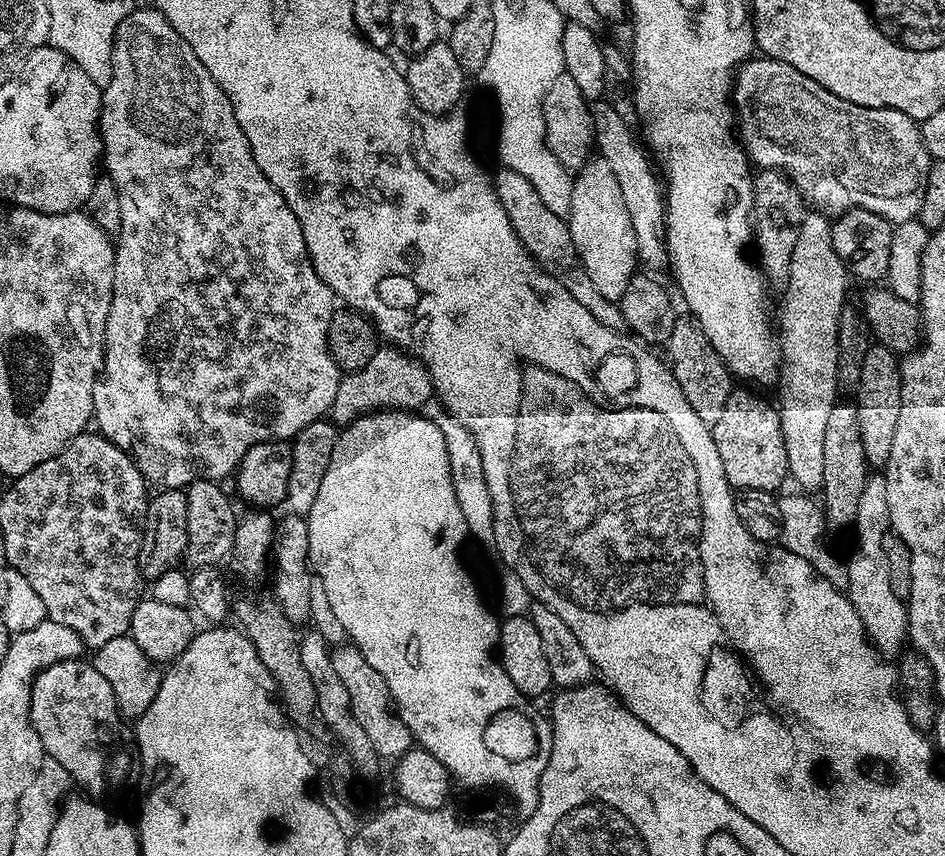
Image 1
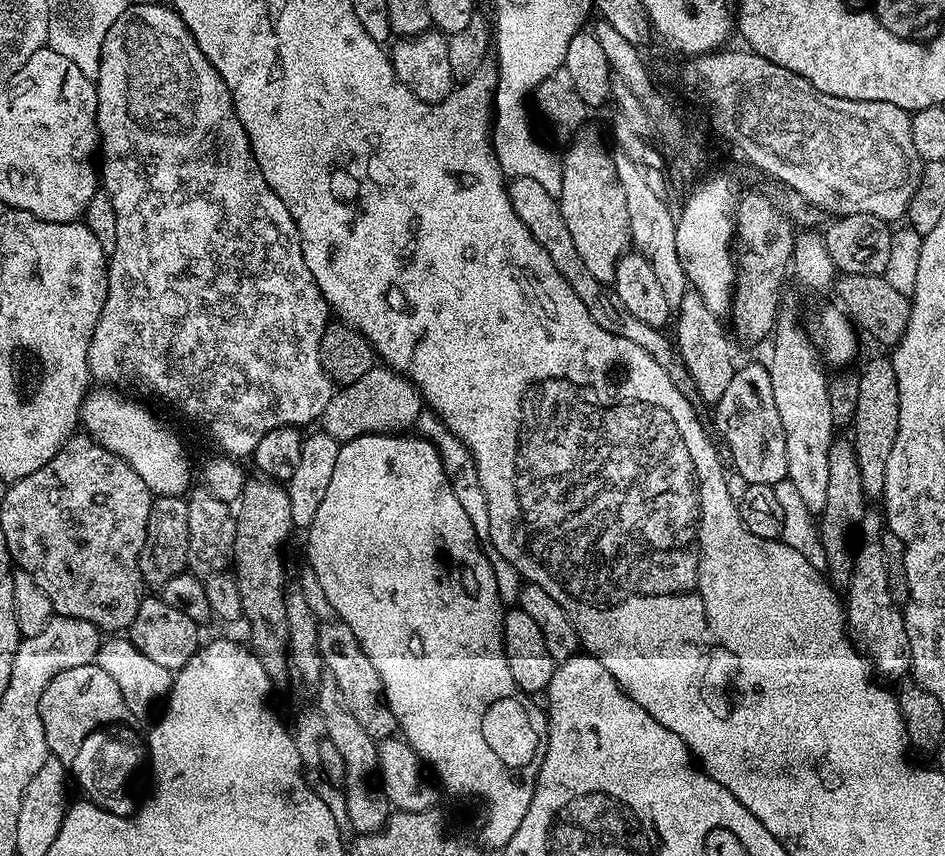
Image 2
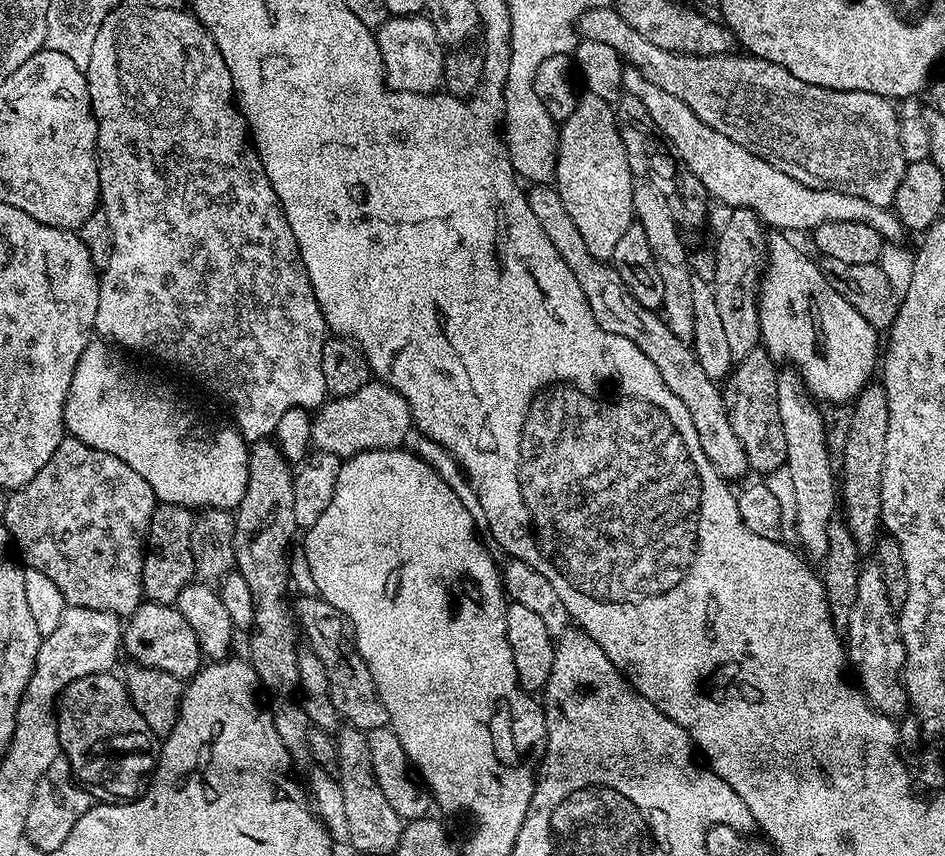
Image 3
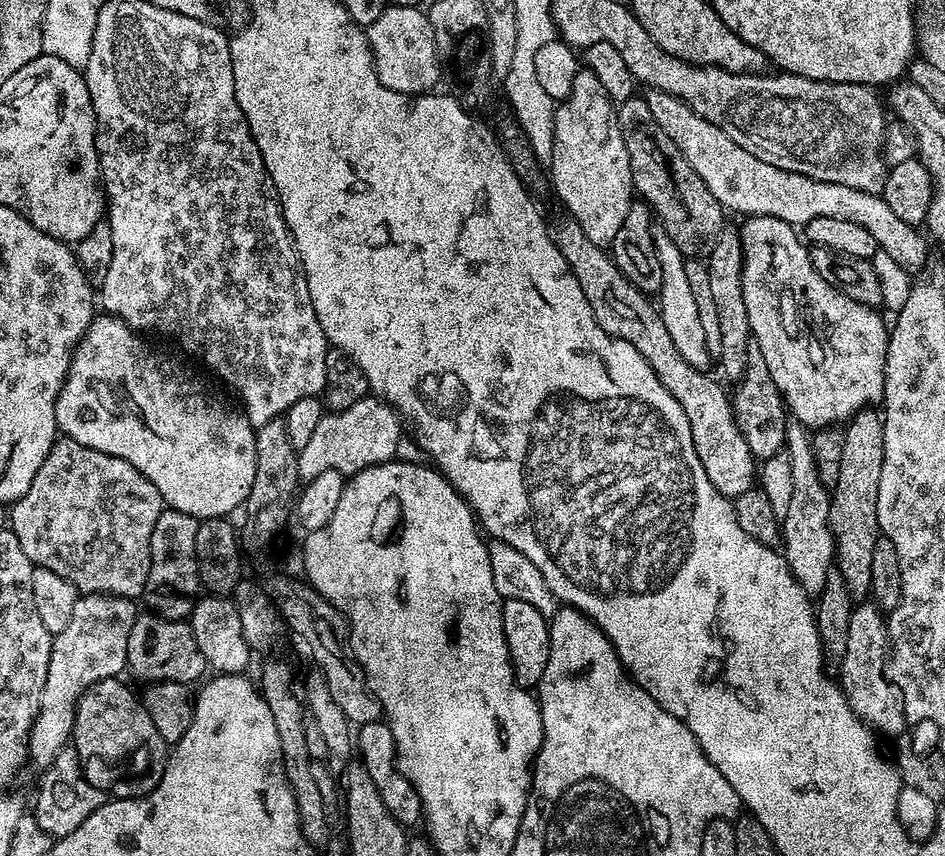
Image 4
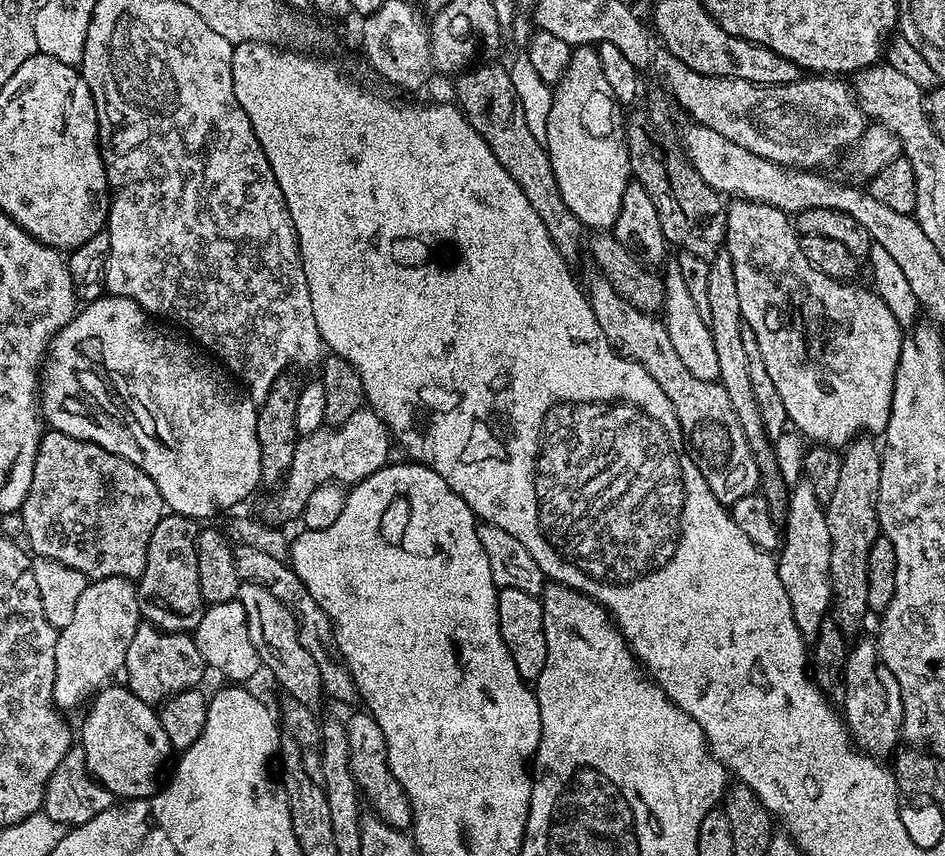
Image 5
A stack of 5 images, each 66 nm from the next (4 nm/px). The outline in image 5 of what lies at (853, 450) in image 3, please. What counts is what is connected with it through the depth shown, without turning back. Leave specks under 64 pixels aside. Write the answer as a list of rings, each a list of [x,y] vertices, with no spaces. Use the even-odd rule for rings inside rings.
[[[861,434],[848,441],[840,461],[842,471],[834,495],[824,509],[826,526],[830,526],[830,574],[832,575],[832,603],[834,619],[845,636],[852,638],[869,615],[866,602],[866,562],[870,546],[881,535],[878,518],[878,486],[882,474],[881,445],[876,445],[871,435]]]

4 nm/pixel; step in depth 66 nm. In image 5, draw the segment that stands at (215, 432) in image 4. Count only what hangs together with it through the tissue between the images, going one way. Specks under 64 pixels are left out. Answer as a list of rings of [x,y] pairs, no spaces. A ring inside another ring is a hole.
[[[105,294],[98,299],[85,303],[73,316],[72,321],[62,326],[52,337],[48,345],[48,355],[44,357],[38,399],[43,419],[47,427],[54,432],[70,434],[70,438],[78,438],[86,442],[94,442],[102,446],[102,450],[110,450],[110,454],[118,454],[134,466],[138,466],[158,486],[165,505],[177,516],[190,516],[197,522],[204,522],[207,516],[216,516],[235,504],[240,504],[256,487],[261,487],[260,479],[260,447],[258,446],[258,406],[251,396],[238,387],[237,381],[209,353],[201,350],[191,339],[183,335],[171,336],[163,332],[149,313],[145,312],[130,298]]]

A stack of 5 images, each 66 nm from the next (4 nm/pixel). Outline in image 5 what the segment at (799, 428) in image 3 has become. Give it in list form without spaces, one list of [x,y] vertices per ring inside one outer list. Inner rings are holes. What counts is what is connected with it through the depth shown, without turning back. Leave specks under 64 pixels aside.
[[[803,478],[791,485],[788,506],[782,526],[782,547],[778,552],[776,569],[782,586],[790,598],[794,620],[805,641],[815,641],[822,622],[829,619],[832,603],[832,575],[830,574],[830,526],[826,526],[826,505],[818,502],[818,494]]]

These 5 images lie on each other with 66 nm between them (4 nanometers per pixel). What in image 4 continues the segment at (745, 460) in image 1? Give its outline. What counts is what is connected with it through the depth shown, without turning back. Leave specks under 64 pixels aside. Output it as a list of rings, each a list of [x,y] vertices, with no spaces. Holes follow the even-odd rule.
[[[752,339],[746,346],[748,361],[744,375],[739,377],[736,393],[731,393],[732,413],[736,419],[742,438],[746,438],[746,446],[753,460],[763,462],[785,451],[784,439],[790,423],[789,413],[778,386],[774,386],[774,378],[770,378],[770,370],[766,370],[766,358],[762,358],[762,350],[758,342]]]

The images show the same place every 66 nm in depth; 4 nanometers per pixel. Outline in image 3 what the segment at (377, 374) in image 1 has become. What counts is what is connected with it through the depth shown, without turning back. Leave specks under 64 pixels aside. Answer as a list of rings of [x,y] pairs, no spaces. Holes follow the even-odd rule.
[[[372,378],[353,396],[329,399],[312,416],[312,442],[319,451],[347,458],[379,448],[399,449],[409,439],[414,425],[410,406],[402,394]]]

